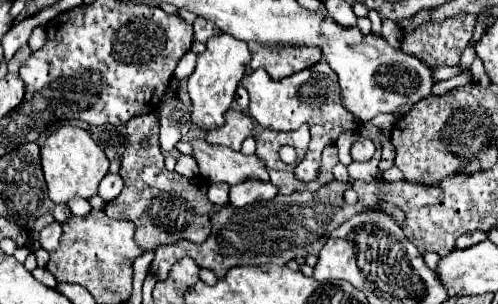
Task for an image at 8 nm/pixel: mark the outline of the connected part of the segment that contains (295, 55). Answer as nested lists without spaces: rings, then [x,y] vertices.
[[[258,42],[250,44],[252,62],[248,64],[248,72],[254,72],[256,68],[266,68],[270,78],[282,80],[290,74],[296,74],[300,70],[312,68],[320,58],[320,50],[316,46],[260,46]]]

